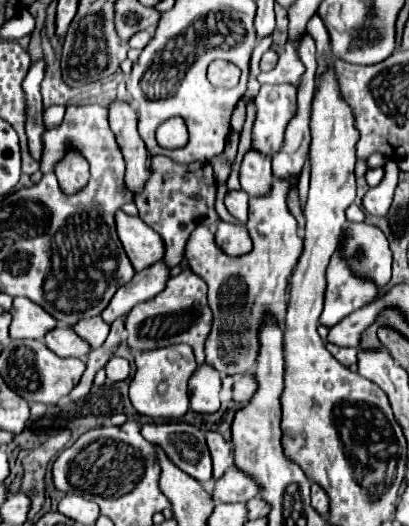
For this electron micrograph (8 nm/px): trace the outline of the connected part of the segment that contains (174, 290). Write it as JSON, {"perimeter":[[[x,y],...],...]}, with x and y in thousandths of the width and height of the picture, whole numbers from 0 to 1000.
{"perimeter":[[[447,513],[443,521],[418,525],[408,532],[403,551],[394,551],[379,567],[335,578],[311,597],[306,608],[311,658],[325,669],[355,669],[423,654],[462,654],[472,662],[482,692],[496,692],[501,688],[496,650],[516,631],[516,612],[521,612],[521,593],[506,578],[506,540],[467,513]]]}

